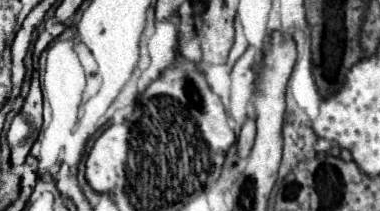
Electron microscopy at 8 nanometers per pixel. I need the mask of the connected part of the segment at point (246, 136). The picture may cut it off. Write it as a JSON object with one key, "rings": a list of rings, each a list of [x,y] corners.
{"rings":[[[247,119],[237,139],[237,155],[241,159],[245,159],[251,153],[253,141],[255,141],[255,119]]]}

